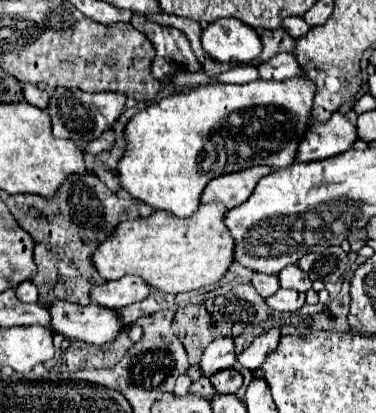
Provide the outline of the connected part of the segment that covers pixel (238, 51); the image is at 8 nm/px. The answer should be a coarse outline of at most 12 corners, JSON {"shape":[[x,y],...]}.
{"shape":[[237,18],[211,22],[201,42],[213,60],[249,64],[263,50]]}

